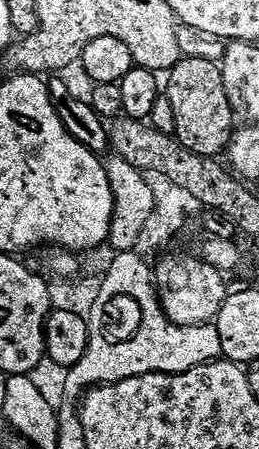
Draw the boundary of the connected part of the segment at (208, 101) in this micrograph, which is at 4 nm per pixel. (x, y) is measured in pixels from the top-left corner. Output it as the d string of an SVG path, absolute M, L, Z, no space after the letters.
M184 57L178 64L169 69L167 79L169 79L169 108L173 111L173 124L177 127L177 132L175 131L175 139L178 140L184 148L191 150L195 154L199 154L200 156L211 156L214 158L220 157L222 153L228 149L229 142L232 140L235 131L235 123L233 124L233 106L235 110L235 104L233 100L232 102L229 101L229 92L225 89L225 87L227 87L227 81L224 78L222 69L218 67L216 63L204 60L201 57Z

